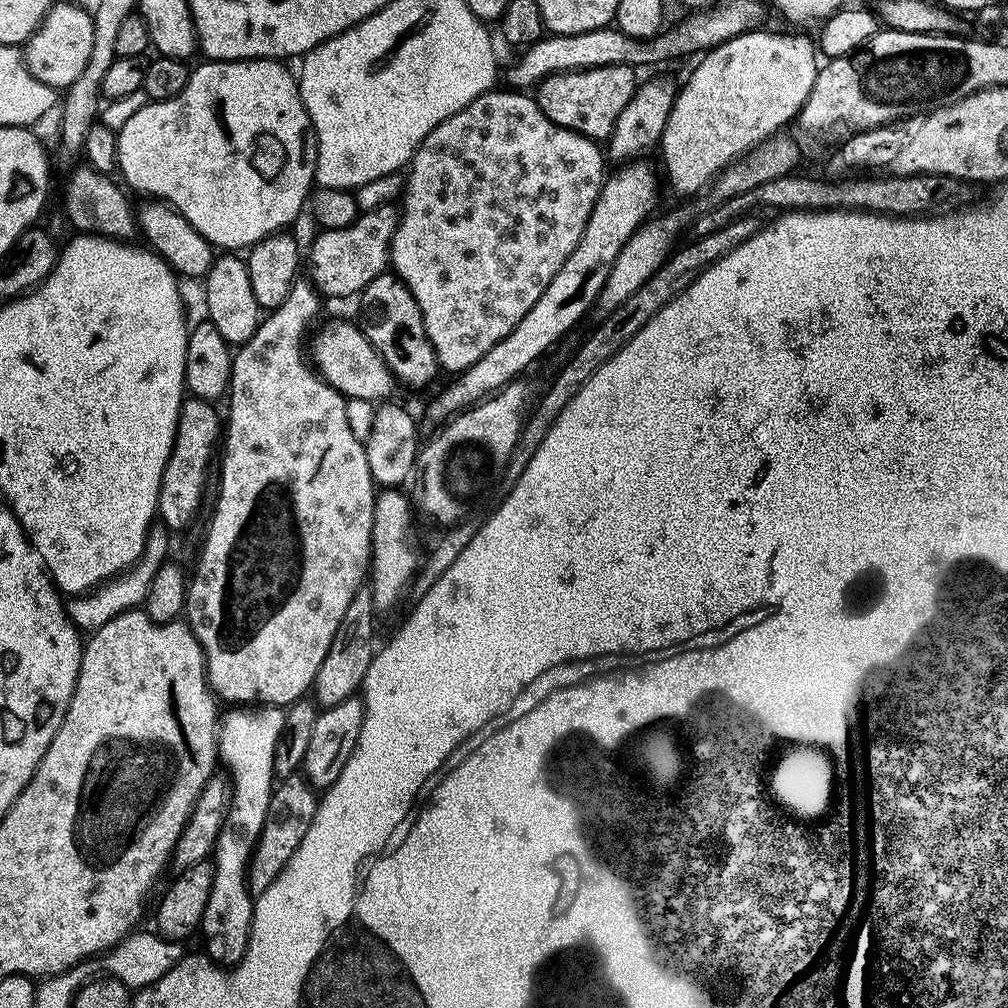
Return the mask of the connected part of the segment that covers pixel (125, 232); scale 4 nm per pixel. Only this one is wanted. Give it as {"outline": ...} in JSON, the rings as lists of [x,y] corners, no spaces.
{"outline":[[[81,166],[68,180],[64,188],[64,210],[68,214],[68,220],[76,227],[77,233],[86,236],[104,236],[107,240],[122,240],[125,242],[135,241],[138,236],[138,212],[128,201],[129,193],[119,183],[112,181],[111,175],[103,172],[95,172],[93,168]]]}

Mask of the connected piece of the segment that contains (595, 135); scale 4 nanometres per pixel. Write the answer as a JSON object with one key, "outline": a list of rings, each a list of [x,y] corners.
{"outline":[[[631,64],[557,72],[555,76],[549,76],[536,85],[534,99],[542,114],[546,114],[546,118],[550,118],[550,122],[559,128],[569,128],[591,140],[604,142],[611,134],[618,114],[622,114],[626,102],[630,102],[637,90],[636,72],[637,69]]]}

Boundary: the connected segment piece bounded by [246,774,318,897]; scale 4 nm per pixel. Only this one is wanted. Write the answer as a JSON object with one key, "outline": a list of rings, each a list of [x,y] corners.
{"outline":[[[303,775],[285,776],[272,789],[270,806],[266,814],[266,822],[256,839],[256,848],[248,862],[246,879],[248,890],[253,897],[258,897],[266,891],[282,874],[286,862],[298,850],[302,838],[306,838],[306,830],[310,830],[310,822],[314,822],[316,805],[318,803],[317,789],[313,788]]]}

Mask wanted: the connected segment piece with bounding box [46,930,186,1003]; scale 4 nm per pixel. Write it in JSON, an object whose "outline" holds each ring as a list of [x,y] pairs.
{"outline":[[[136,930],[125,936],[120,943],[109,948],[99,958],[84,960],[62,974],[47,977],[46,983],[50,986],[50,990],[58,994],[66,994],[68,1002],[72,1003],[78,992],[86,987],[91,980],[97,979],[101,973],[107,974],[113,980],[122,982],[129,990],[139,990],[158,982],[158,978],[165,976],[186,954],[185,949],[180,949],[183,947],[177,941],[167,940],[166,937],[155,931],[140,931]]]}

